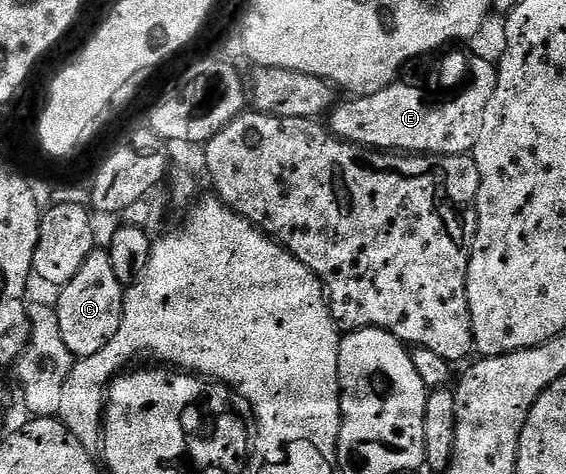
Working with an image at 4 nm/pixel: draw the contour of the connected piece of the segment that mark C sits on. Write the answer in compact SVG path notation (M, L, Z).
M102 247L95 248L94 252L88 255L88 259L84 259L84 267L80 267L80 271L76 271L76 275L68 284L61 286L56 306L60 338L63 339L74 359L91 357L96 355L96 351L104 351L104 347L108 347L112 335L116 335L116 331L120 331L123 296L124 286L120 283L120 279L116 279L116 271L112 271L112 259L109 252Z

